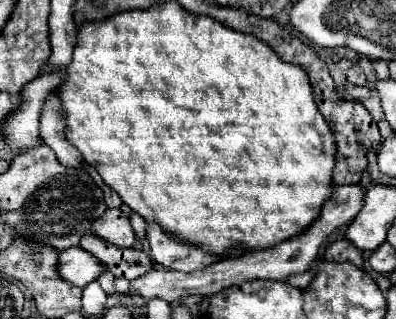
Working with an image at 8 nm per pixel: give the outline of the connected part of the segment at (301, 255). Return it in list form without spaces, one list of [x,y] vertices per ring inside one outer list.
[[[332,186],[332,196],[324,202],[320,216],[300,234],[296,234],[294,238],[288,238],[286,242],[280,242],[272,248],[266,250],[254,250],[254,252],[246,252],[242,256],[236,258],[226,258],[226,260],[218,260],[214,264],[210,264],[206,270],[198,270],[194,274],[184,274],[184,272],[170,272],[170,270],[150,270],[146,272],[142,278],[134,278],[130,282],[130,290],[136,292],[142,298],[154,298],[160,296],[168,302],[174,302],[182,296],[190,296],[190,294],[200,294],[200,296],[214,296],[220,290],[228,288],[228,286],[236,286],[248,280],[256,280],[256,278],[266,278],[266,280],[286,280],[292,274],[302,274],[310,268],[310,264],[316,260],[320,244],[340,226],[348,226],[354,216],[358,214],[358,210],[362,208],[362,194],[364,190],[360,186]]]

